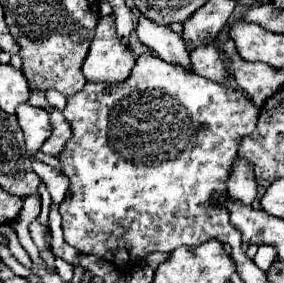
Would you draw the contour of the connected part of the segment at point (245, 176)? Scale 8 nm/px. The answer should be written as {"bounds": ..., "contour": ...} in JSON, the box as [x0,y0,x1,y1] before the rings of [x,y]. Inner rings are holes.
{"bounds":[227,157,257,205],"contour":[[[243,157],[233,161],[233,173],[229,175],[227,191],[235,201],[241,201],[245,205],[251,205],[257,195],[253,165],[249,165],[249,161],[245,161]]]}

